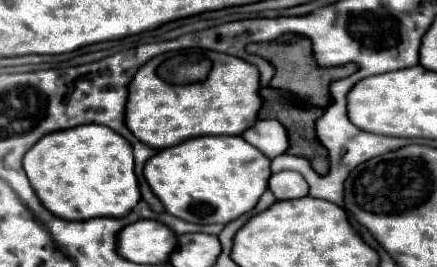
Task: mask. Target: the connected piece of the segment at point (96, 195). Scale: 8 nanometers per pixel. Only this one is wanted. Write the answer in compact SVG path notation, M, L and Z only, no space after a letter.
M81 125L65 131L55 131L41 137L23 157L23 169L41 203L57 217L67 221L87 221L95 217L123 217L141 199L137 177L133 171L133 149L121 135L105 125Z

